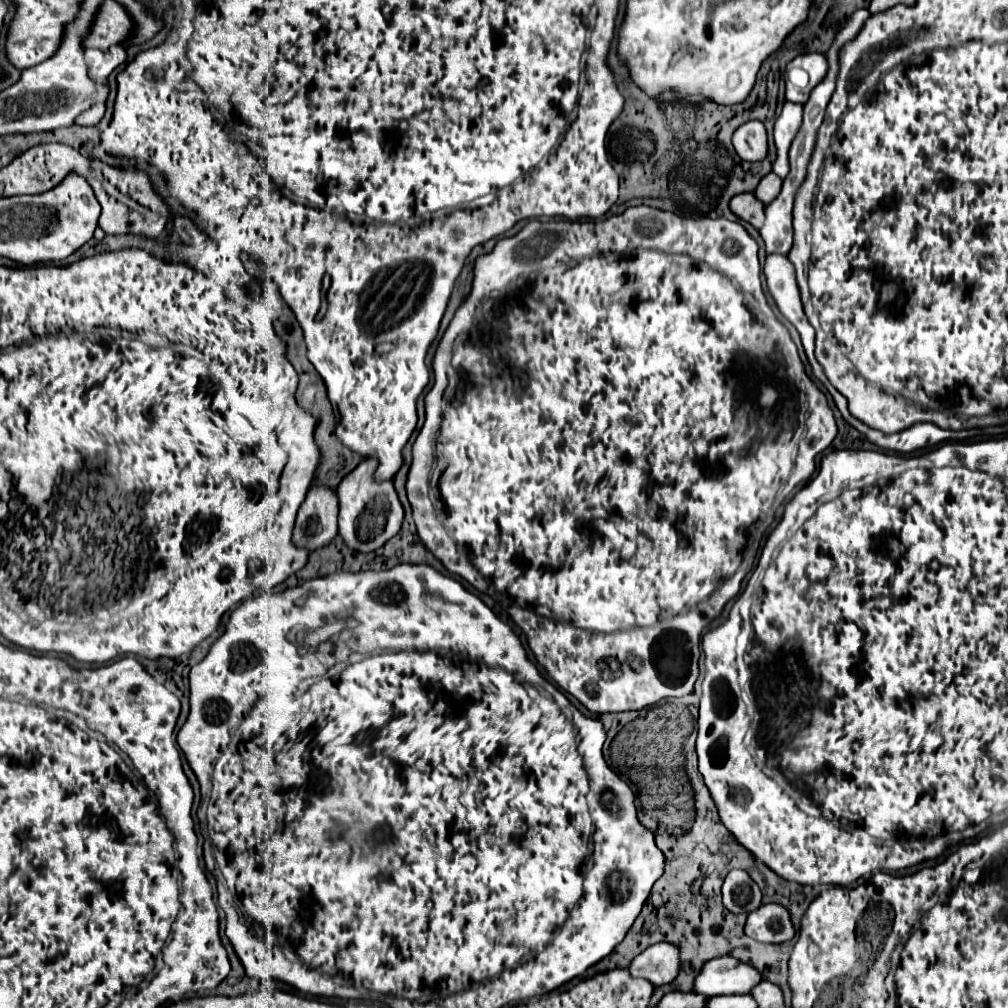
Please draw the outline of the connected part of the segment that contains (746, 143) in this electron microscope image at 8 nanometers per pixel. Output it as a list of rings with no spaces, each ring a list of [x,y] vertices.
[[[749,121],[733,133],[733,147],[743,161],[761,161],[767,155],[767,133],[761,121]]]

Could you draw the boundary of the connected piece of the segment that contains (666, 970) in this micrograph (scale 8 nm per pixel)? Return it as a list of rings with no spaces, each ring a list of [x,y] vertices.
[[[655,943],[631,961],[629,973],[653,985],[671,983],[679,973],[679,949],[671,943]]]

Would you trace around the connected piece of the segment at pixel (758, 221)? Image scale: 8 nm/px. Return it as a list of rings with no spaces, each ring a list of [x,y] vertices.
[[[739,193],[739,195],[735,195],[735,199],[731,199],[729,207],[731,207],[731,211],[739,219],[751,223],[755,229],[759,229],[763,225],[763,219],[765,219],[763,203],[757,201],[753,193]]]

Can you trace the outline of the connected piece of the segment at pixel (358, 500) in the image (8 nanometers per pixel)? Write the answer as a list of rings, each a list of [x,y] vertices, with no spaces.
[[[367,459],[343,479],[337,487],[337,499],[339,499],[339,535],[343,537],[345,545],[359,553],[371,553],[379,547],[383,547],[393,535],[399,533],[403,523],[403,507],[395,493],[395,487],[391,481],[375,483],[375,461]]]

